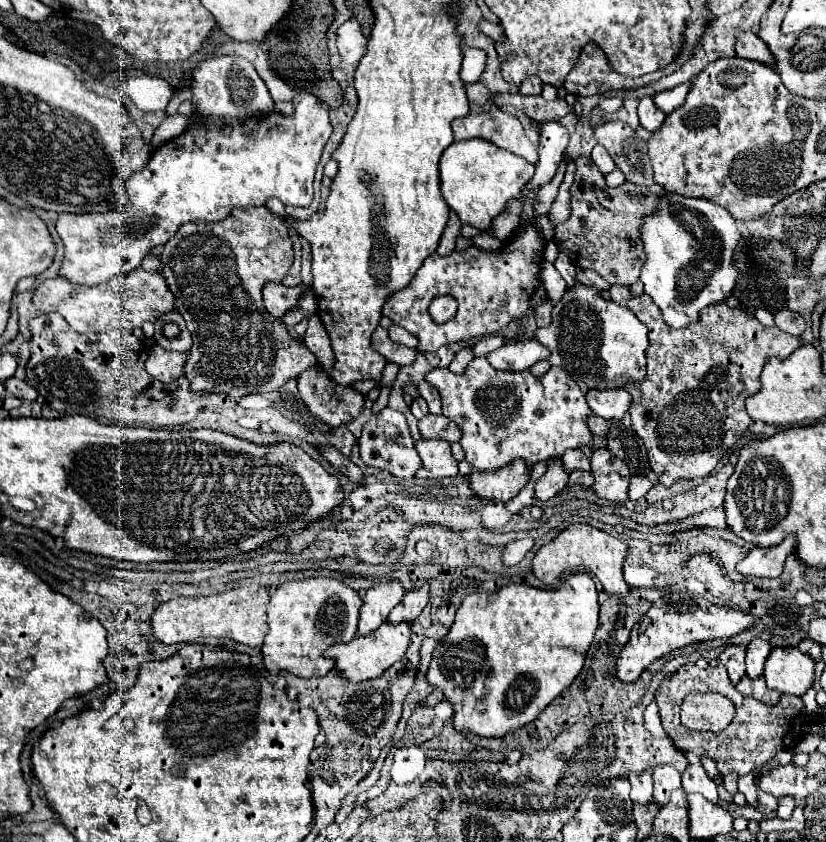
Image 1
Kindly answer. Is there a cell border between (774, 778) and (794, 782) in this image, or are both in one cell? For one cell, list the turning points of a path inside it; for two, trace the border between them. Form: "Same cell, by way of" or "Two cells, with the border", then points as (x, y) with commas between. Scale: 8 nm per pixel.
Same cell, by way of (785, 776)

